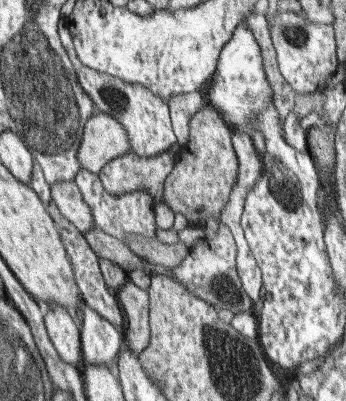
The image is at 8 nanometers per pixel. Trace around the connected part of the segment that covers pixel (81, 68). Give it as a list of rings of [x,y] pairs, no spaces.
[[[61,22],[58,26],[60,42],[65,48],[68,58],[76,71],[79,85],[86,91],[96,107],[96,112],[106,113],[113,119],[117,119],[127,132],[130,151],[137,155],[153,157],[170,148],[176,141],[176,135],[172,128],[170,109],[168,103],[155,95],[151,90],[140,83],[130,84],[118,77],[95,71],[80,62],[77,57],[71,32]]]

